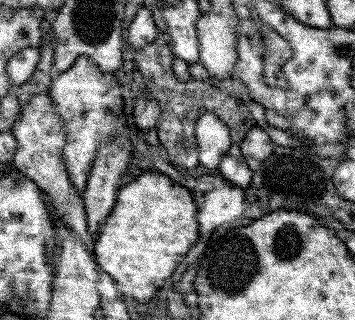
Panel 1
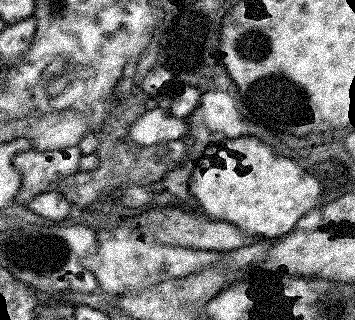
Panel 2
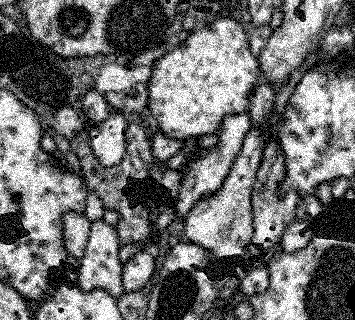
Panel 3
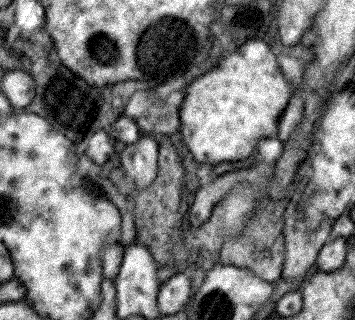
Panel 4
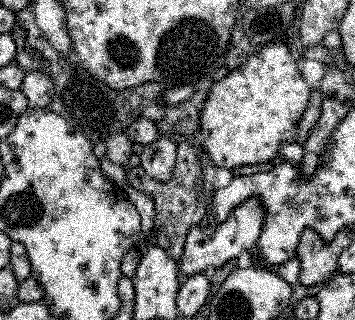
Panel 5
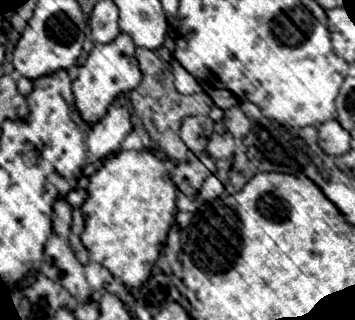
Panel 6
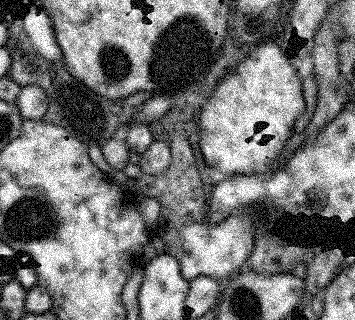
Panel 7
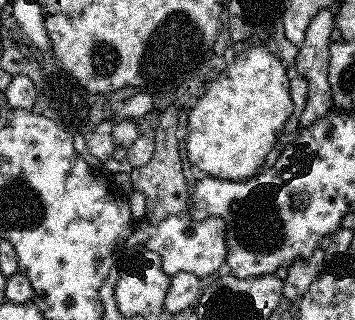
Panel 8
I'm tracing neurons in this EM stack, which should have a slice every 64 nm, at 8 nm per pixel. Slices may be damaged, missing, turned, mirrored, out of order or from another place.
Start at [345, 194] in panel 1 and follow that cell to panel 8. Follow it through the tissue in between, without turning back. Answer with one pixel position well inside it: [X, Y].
[21, 93]

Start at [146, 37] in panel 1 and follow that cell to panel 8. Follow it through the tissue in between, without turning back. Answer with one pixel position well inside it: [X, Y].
[185, 287]

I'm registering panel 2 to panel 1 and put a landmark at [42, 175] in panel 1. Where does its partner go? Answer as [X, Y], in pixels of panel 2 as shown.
[202, 295]

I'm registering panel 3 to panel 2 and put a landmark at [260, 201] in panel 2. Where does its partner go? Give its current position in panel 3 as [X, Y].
[217, 78]

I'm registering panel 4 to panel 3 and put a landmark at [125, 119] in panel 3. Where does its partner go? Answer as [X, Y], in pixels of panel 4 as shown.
[156, 143]

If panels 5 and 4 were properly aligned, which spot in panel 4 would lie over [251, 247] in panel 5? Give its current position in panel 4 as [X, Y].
[233, 245]

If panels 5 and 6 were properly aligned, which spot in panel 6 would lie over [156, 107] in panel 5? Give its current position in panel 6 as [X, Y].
[220, 174]

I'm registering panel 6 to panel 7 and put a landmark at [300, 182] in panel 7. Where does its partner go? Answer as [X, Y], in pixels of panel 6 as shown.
[54, 167]

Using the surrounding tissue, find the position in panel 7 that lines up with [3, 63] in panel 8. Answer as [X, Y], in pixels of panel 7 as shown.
[14, 75]

